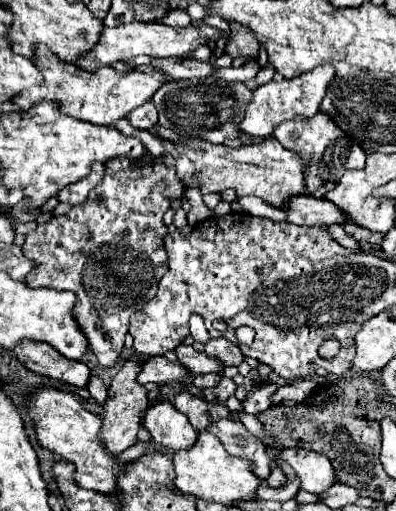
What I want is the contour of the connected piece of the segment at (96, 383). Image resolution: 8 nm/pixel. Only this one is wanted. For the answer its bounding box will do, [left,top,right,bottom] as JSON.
[87,376,107,404]

